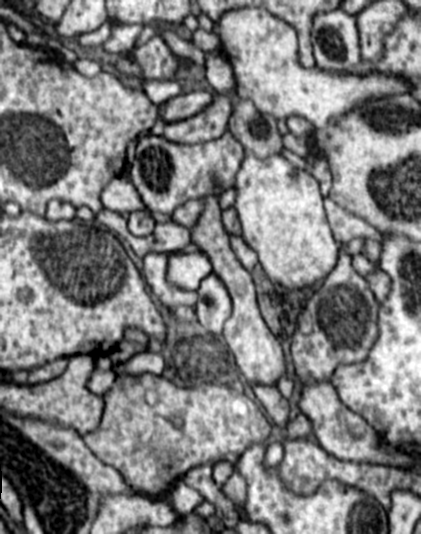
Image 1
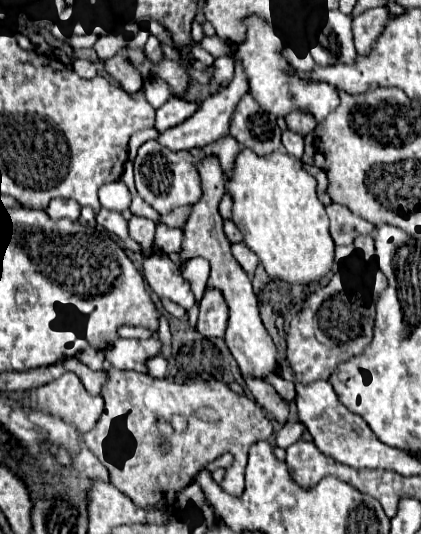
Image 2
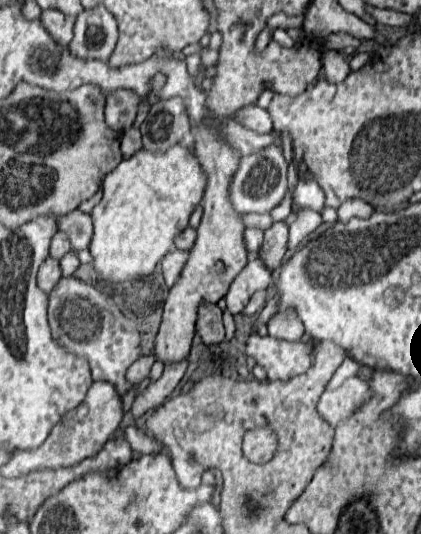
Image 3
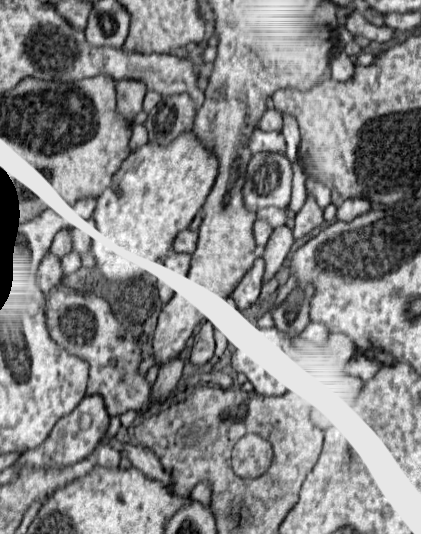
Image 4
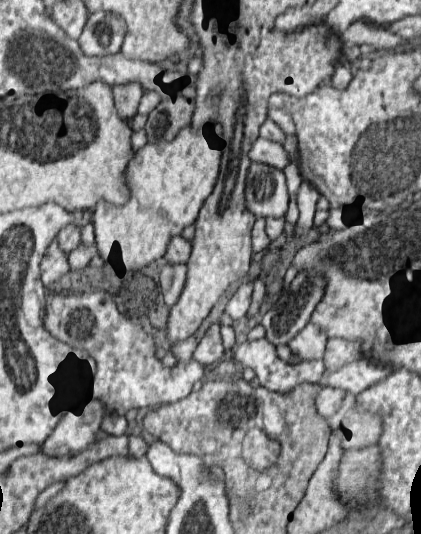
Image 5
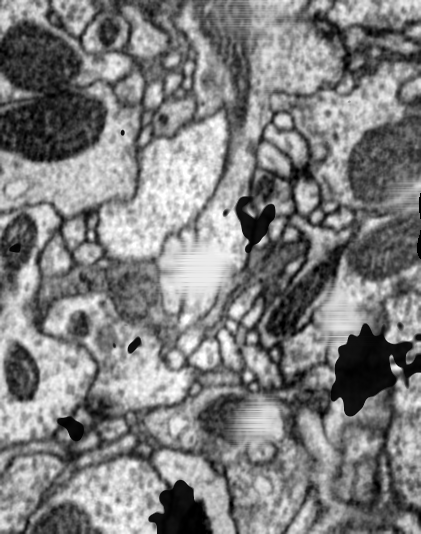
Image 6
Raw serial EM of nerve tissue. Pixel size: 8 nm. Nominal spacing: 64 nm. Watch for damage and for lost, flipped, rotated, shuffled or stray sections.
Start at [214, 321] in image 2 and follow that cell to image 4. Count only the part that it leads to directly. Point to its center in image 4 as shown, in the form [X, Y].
[203, 350]

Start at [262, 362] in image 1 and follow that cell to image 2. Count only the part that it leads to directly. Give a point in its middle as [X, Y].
[248, 342]

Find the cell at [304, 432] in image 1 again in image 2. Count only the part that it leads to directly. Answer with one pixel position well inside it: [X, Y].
[290, 433]

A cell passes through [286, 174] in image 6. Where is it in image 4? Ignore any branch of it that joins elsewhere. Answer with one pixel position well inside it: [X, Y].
[272, 142]

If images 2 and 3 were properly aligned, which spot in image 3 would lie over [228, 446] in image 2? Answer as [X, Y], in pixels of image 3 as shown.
[192, 446]

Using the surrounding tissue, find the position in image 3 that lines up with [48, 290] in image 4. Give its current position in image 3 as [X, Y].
[50, 288]

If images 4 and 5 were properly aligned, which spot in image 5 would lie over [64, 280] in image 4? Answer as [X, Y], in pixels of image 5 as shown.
[66, 277]

